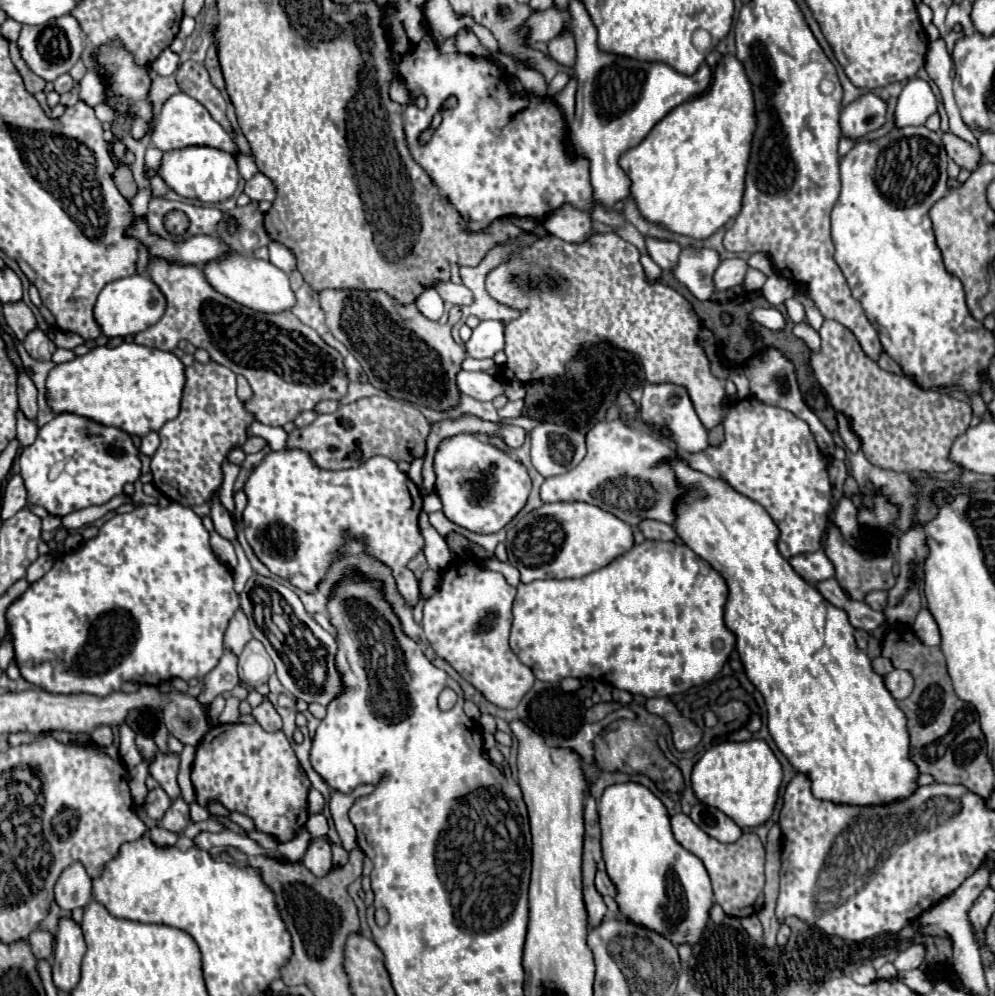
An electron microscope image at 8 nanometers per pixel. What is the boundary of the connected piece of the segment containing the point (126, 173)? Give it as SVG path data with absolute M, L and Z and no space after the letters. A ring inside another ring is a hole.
M120 163L120 165L116 167L116 171L114 171L114 183L116 183L118 191L120 191L124 197L128 197L128 199L132 199L132 197L136 195L136 191L138 191L130 167L124 165L124 163ZM130 195L132 195L132 197L130 197Z

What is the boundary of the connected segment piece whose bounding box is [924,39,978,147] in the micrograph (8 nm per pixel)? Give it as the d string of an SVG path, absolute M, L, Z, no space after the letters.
M936 39L930 43L928 47L928 53L926 53L926 73L928 77L940 87L940 93L942 93L942 103L944 103L944 109L948 113L948 119L950 119L950 131L954 135L958 135L960 139L972 143L974 147L978 147L978 141L976 137L972 135L972 131L964 125L964 121L960 119L960 111L954 103L954 95L952 95L952 79L950 79L950 67L952 67L952 59L948 55L948 49L946 49L946 43L944 39Z

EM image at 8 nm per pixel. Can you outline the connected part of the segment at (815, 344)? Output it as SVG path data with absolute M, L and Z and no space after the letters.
M802 323L802 325L796 325L794 327L794 335L798 335L808 347L810 351L820 351L820 335L808 325L808 323Z

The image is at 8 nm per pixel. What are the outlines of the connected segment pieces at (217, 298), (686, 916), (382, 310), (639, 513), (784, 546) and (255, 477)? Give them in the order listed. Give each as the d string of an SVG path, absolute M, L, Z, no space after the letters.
M152 255L146 273L166 297L166 311L158 323L140 331L134 341L144 347L172 351L180 339L186 339L194 347L206 349L214 363L248 379L254 397L246 401L246 409L256 421L270 427L284 427L316 403L324 399L338 401L346 395L348 377L342 355L328 347L320 335L294 313L280 311L268 315L240 307L236 301L212 289L196 265L178 265Z
M636 783L612 785L604 791L598 803L600 827L602 827L602 855L606 863L606 873L616 887L616 903L620 917L636 925L642 925L658 935L664 935L672 945L690 945L694 947L704 933L704 927L710 923L710 909L714 905L712 883L706 873L704 863L686 851L670 831L670 817L666 807L660 803L654 793Z
M326 289L318 295L320 299L320 305L322 305L322 311L326 313L326 325L330 329L330 333L348 347L348 351L360 361L364 373L368 375L368 381L372 387L388 393L390 397L398 399L398 401L408 401L408 403L418 403L418 405L424 405L424 407L430 407L430 409L438 409L438 411L450 411L450 409L456 409L460 405L460 391L456 387L456 375L462 371L462 361L468 357L464 355L464 347L458 345L452 335L450 335L450 325L440 325L436 321L428 321L426 317L420 315L420 311L416 309L414 303L410 305L398 305L394 303L394 299L390 299L384 291L336 291L336 289Z
M620 419L596 423L586 433L586 457L566 475L548 477L540 487L544 503L556 501L584 501L592 503L624 523L638 527L642 519L656 519L668 525L674 523L674 503L684 493L676 483L670 465L658 465L660 459L674 455L674 451L644 429L624 427Z
M748 397L726 411L724 437L720 447L686 455L690 467L726 479L736 491L760 503L780 529L778 549L786 559L818 551L826 529L826 513L832 507L832 483L828 459L816 445L808 423L786 409Z
M300 449L268 453L244 485L248 505L242 525L254 555L278 577L314 593L348 539L364 543L364 553L390 567L398 593L412 609L420 599L418 579L406 563L422 549L418 529L422 495L414 481L388 457L372 457L356 469L324 471Z

